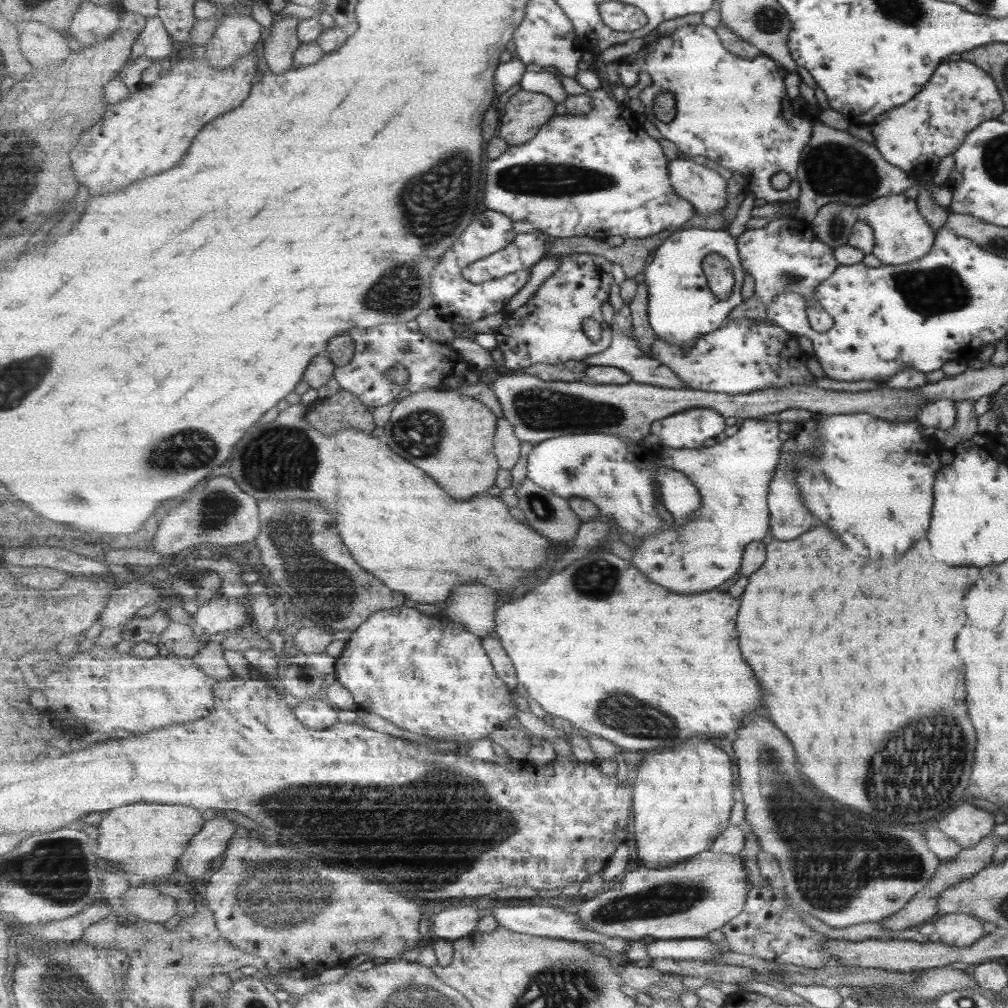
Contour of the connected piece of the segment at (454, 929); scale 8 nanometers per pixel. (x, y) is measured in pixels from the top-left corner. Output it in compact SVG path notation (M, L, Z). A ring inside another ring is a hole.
M459 906L438 910L432 922L431 933L452 942L471 935L479 924L479 912L472 906Z

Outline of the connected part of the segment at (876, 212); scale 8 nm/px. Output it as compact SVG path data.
M903 193L885 195L870 200L854 209L856 221L865 221L873 232L873 248L870 252L882 265L905 264L919 260L929 252L934 236L927 222L918 213L916 201Z

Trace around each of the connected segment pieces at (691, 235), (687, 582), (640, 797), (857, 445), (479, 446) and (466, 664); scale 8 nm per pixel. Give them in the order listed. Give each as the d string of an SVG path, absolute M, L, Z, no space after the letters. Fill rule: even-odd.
M693 228L693 230L681 230L675 232L671 238L667 239L655 251L654 259L643 272L641 279L645 280L649 289L649 316L650 323L655 334L660 339L666 340L668 343L693 344L701 335L706 335L727 324L727 316L731 314L731 310L739 304L743 304L744 282L746 279L746 270L742 264L740 257L740 248L738 239L725 229L705 229ZM716 254L725 257L734 267L734 277L736 283L732 295L727 300L721 300L716 294L711 292L709 288L708 278L704 273L703 261L707 255Z
M765 415L762 420L744 419L740 421L739 430L723 441L710 447L698 449L676 449L665 446L661 450L652 453L656 456L658 467L661 465L674 468L679 472L684 472L699 489L702 494L701 508L692 516L687 524L676 524L672 512L664 507L660 500L660 493L657 489L658 503L657 512L664 520L664 526L656 534L642 536L628 544L633 551L633 564L641 568L653 582L673 590L673 592L683 592L683 594L695 594L695 592L705 592L716 589L727 580L740 573L745 549L753 541L760 541L769 524L769 514L767 514L767 494L768 486L775 476L775 468L781 455L782 441L777 438L777 422L773 418Z
M711 742L699 746L683 744L673 750L651 754L637 769L634 783L634 839L638 860L643 867L664 868L683 863L700 852L709 851L730 825L733 800L733 761L731 756Z
M867 412L819 415L814 428L816 438L813 447L794 456L794 483L804 500L805 508L813 512L821 524L829 526L855 554L871 558L893 558L903 554L927 530L931 518L929 512L933 476L940 467L934 453L940 448L933 443L932 437L919 433L921 427L915 419L889 422ZM915 448L917 452L923 452L923 458L915 458Z
M427 389L398 400L382 438L405 460L429 472L453 498L469 500L497 484L501 469L494 447L497 427L495 414L477 398L452 389ZM417 440L423 440L423 450L415 450Z
M407 606L389 608L373 613L367 622L352 632L342 654L336 658L336 680L351 691L359 710L393 720L393 724L399 724L409 732L419 732L443 742L473 744L505 726L507 720L517 717L511 690L495 672L481 642L482 638L476 633L449 618L427 616L417 608Z

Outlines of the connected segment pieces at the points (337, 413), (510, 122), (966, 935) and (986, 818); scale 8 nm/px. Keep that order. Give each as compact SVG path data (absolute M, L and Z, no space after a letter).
M345 388L308 407L307 417L309 424L320 429L325 436L344 428L356 428L367 433L375 430L375 422L367 405Z
M520 90L507 102L500 116L498 134L509 146L519 146L537 136L540 129L557 116L549 96Z
M961 913L936 915L932 925L940 942L947 946L971 946L984 934L981 920Z
M961 804L953 808L943 820L939 820L935 827L963 849L972 848L984 836L991 834L994 825L989 812L973 808L970 804Z

